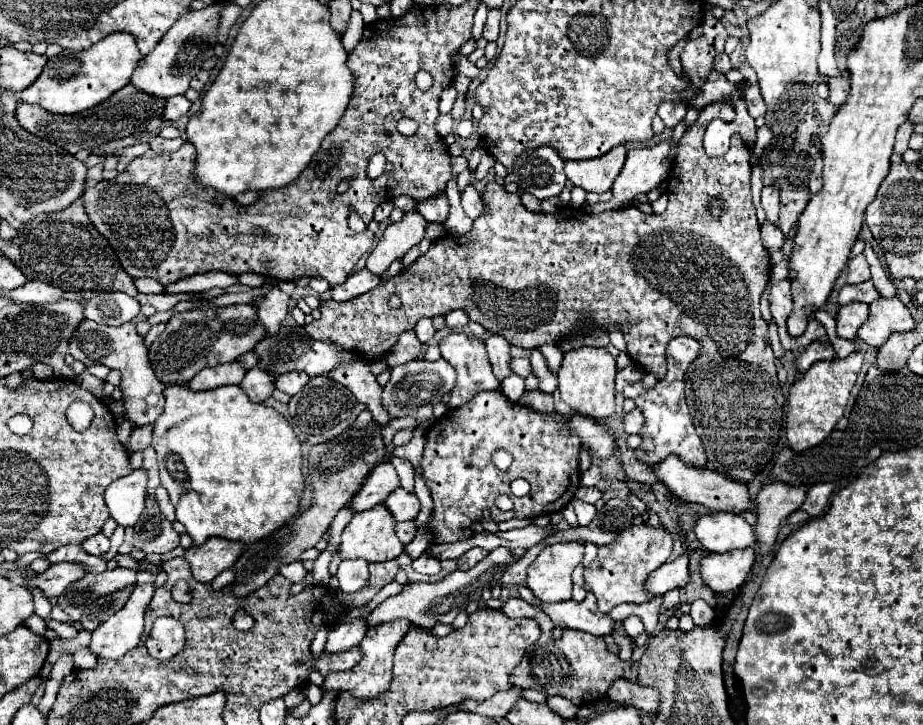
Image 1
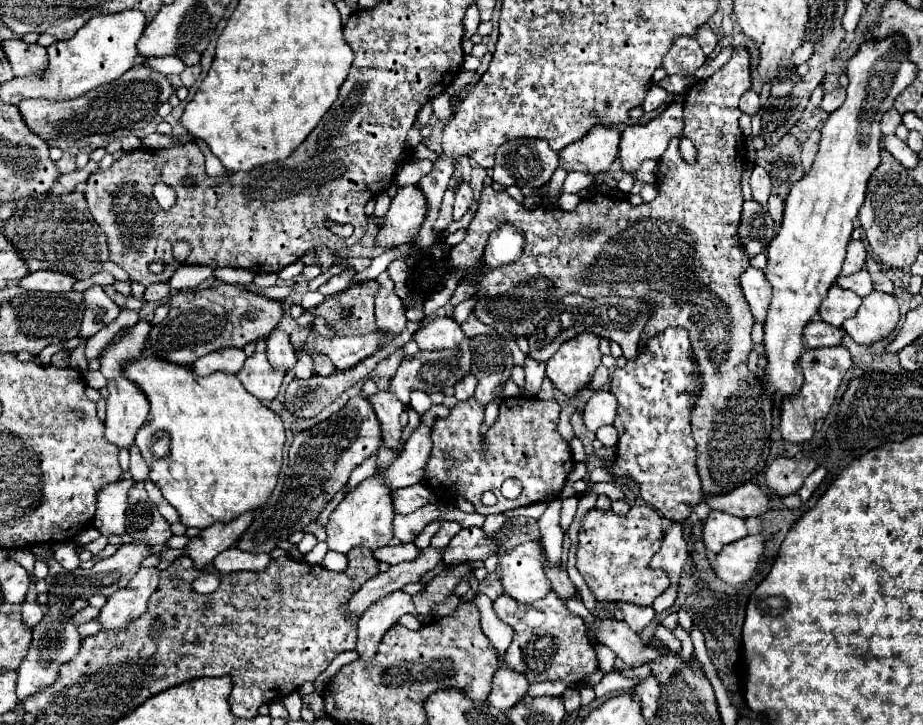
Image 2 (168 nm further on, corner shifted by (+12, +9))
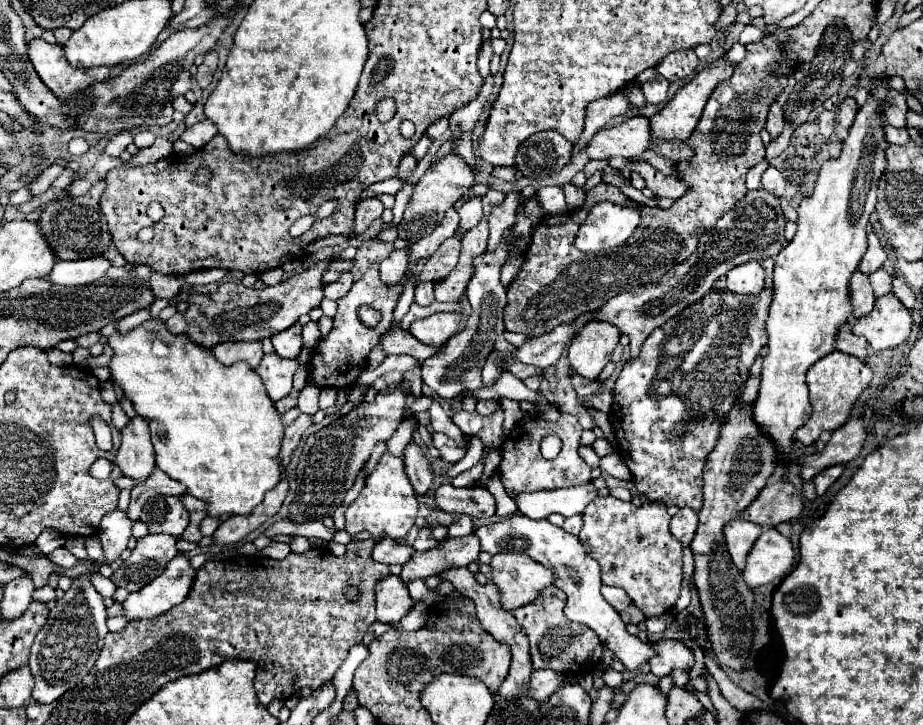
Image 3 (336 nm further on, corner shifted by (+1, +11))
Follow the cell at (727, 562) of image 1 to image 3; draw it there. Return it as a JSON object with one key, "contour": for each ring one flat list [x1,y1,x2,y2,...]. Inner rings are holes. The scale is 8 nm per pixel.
{"contour":[[767,529,761,533,747,557,743,579,749,587,761,587,789,575,793,565,795,551,791,541,777,529]]}

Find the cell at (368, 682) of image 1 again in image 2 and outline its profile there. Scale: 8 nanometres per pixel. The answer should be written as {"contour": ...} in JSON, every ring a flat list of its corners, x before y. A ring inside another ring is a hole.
{"contour":[[404,591,390,593,384,601,376,601,358,621,358,659,370,661,376,655,384,633,398,623,404,613,416,613,412,597]]}

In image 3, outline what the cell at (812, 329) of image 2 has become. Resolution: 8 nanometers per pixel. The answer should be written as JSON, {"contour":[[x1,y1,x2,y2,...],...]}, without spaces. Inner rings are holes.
{"contour":[[841,329,839,335,837,335,837,349,847,353,847,355,853,355,861,361,867,361,867,341,865,337,855,337,849,329]]}

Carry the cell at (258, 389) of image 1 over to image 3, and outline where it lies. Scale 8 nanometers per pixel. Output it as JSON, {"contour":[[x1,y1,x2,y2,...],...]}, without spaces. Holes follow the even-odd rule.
{"contour":[[303,349,299,359,283,359,277,353,265,355,259,367,255,369,257,375,263,379,263,385,273,401,283,399,293,389,293,373,299,365,307,365,311,361,311,351]]}

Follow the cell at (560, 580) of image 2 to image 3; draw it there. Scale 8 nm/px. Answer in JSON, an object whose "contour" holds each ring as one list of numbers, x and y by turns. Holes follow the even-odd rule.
{"contour":[[513,515,509,519,483,525,475,531,475,535,481,541,481,551,487,551,491,555,497,553,525,553,533,561,539,561,547,569,553,571,555,585,567,593,567,605,565,605,565,615,581,625,587,625,597,633,597,637,603,641,605,647,609,647,617,659,625,665,629,671,637,671,641,665,645,665,651,657,655,657,655,651,651,643,641,641,635,635,629,635,625,631,625,623,621,621,619,613,603,599,599,593,601,589,601,573,599,573,599,563,589,557,581,545,581,541,567,533,561,527,551,525,547,519,535,521,525,515]]}

